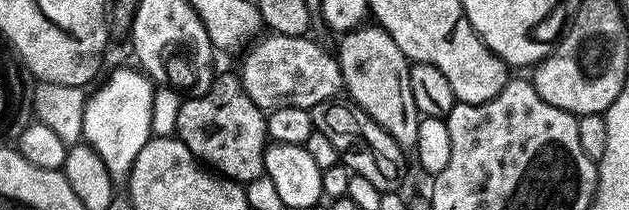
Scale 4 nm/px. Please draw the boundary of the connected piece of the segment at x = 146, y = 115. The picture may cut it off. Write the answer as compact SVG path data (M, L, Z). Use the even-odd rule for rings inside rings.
M132 69L115 71L98 94L90 93L86 97L83 112L84 141L92 146L115 180L126 177L135 156L151 137L155 86L140 69Z

